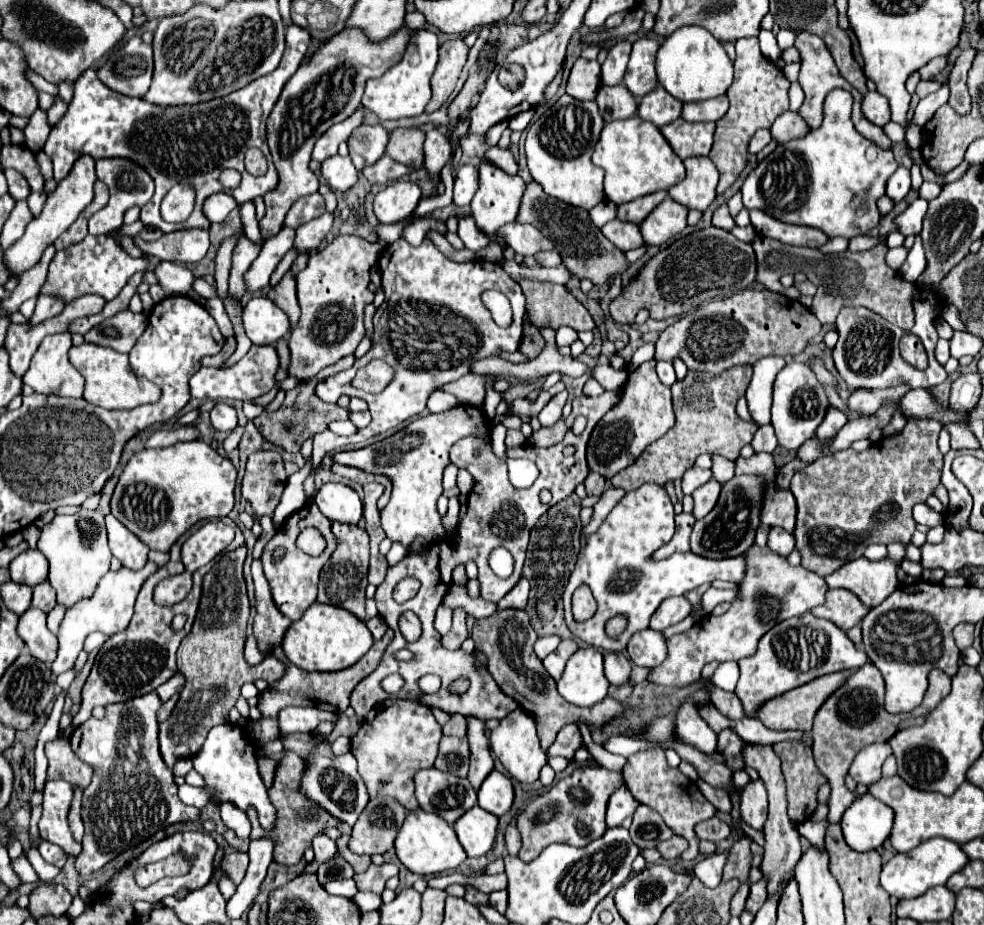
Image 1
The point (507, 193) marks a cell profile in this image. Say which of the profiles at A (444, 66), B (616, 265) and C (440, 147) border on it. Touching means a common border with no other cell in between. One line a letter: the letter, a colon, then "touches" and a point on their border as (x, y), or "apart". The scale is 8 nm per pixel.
A: apart
B: touches (520, 202)
C: apart

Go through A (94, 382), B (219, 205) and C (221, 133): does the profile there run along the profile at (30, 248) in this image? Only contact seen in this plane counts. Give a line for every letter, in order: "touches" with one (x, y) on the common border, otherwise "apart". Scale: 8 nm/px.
A: apart
B: apart
C: touches (74, 162)

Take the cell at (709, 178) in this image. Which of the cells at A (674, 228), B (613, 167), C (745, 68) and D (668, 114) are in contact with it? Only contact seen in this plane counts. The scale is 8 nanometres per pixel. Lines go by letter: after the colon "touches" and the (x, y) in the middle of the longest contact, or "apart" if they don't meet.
A: touches (678, 202)
B: touches (684, 176)
C: touches (718, 172)
D: apart

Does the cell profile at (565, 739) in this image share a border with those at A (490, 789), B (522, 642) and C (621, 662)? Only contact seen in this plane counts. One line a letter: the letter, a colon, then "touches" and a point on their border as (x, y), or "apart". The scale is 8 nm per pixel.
A: apart
B: touches (558, 732)
C: apart

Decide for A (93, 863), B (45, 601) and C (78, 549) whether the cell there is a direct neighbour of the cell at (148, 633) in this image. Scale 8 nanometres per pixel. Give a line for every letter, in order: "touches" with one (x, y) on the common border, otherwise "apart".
A: touches (130, 698)
B: apart
C: apart

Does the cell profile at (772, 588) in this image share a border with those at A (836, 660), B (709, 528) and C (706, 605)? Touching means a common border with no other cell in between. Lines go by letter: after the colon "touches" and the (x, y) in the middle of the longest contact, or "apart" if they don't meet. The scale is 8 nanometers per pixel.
A: touches (768, 630)
B: touches (747, 548)
C: touches (736, 594)

